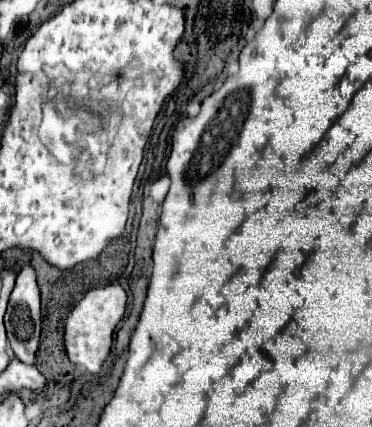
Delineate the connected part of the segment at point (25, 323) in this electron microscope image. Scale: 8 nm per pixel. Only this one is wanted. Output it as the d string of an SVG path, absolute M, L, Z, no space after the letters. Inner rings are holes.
M25 266L17 284L11 292L11 300L5 314L7 338L13 348L15 358L23 364L35 364L35 356L41 340L41 308L39 308L39 286L35 278L35 270Z

